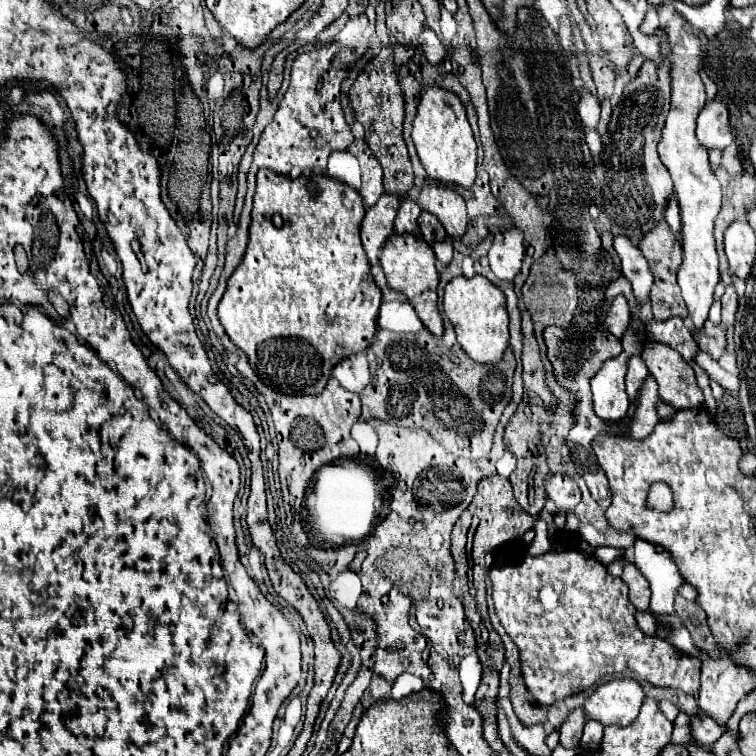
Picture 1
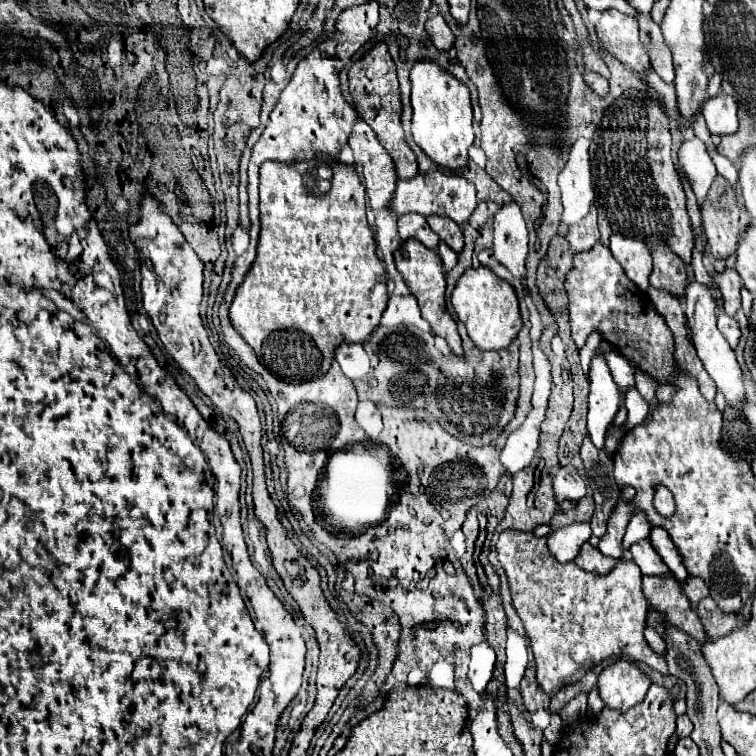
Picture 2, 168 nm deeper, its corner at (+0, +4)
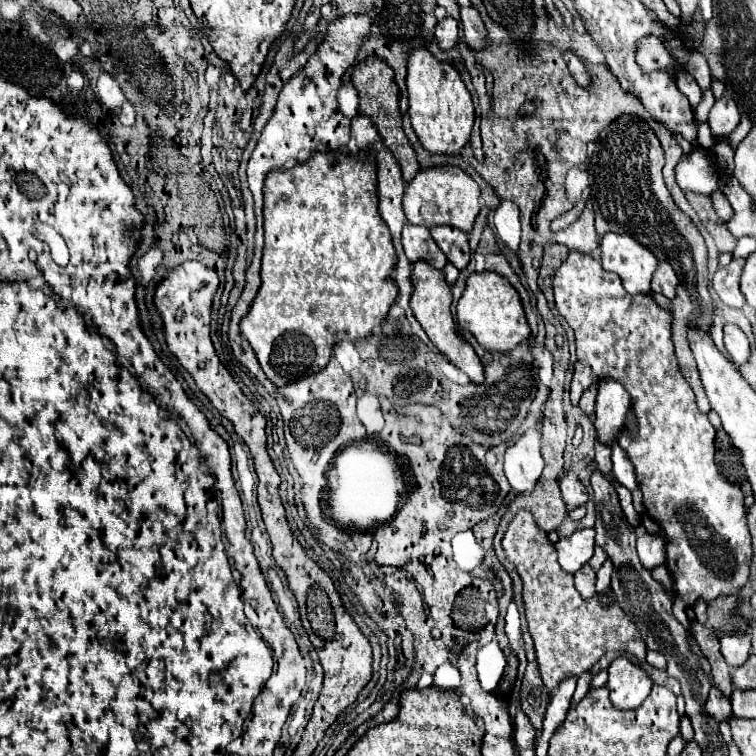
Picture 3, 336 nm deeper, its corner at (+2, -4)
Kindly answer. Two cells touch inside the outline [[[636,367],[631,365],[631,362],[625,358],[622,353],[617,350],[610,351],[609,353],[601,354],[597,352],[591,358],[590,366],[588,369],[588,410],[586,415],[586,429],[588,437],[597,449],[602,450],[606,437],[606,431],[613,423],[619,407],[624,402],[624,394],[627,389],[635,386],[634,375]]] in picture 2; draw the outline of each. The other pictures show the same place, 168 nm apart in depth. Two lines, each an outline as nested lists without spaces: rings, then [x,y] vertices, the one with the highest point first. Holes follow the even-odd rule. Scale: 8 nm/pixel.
[[[617,350],[604,353],[604,358],[606,359],[606,365],[611,369],[613,378],[616,379],[616,383],[619,385],[619,390],[623,395],[626,394],[627,389],[635,386],[636,367],[631,365],[631,362]]]
[[[597,352],[591,358],[587,376],[589,394],[586,429],[593,445],[602,450],[606,431],[623,404],[624,396],[611,374],[611,369],[606,365],[604,354]]]

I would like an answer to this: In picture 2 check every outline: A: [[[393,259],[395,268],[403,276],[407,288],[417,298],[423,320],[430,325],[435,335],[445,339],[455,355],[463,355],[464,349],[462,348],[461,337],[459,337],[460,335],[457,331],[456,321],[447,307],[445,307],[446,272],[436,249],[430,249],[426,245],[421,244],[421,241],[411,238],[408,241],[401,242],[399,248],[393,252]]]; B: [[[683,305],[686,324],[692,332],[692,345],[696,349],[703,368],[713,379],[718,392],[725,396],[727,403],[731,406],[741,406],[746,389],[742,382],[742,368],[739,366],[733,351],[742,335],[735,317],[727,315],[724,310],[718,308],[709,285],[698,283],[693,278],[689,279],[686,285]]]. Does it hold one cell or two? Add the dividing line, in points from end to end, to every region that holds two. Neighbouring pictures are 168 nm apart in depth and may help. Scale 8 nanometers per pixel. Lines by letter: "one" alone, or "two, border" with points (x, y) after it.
A: one
B: two, border (719, 309), (715, 321), (716, 328), (726, 342), (734, 349)

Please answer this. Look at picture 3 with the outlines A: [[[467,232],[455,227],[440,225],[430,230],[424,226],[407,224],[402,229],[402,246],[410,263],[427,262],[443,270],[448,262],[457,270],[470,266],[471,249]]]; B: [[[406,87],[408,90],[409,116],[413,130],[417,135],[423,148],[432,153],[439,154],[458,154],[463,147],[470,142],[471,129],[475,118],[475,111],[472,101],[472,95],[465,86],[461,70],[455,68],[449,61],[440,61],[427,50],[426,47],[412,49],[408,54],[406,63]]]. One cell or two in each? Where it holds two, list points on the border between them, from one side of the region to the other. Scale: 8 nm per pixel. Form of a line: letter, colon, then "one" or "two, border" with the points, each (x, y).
A: two, border (430, 230), (432, 239), (448, 261)
B: one

